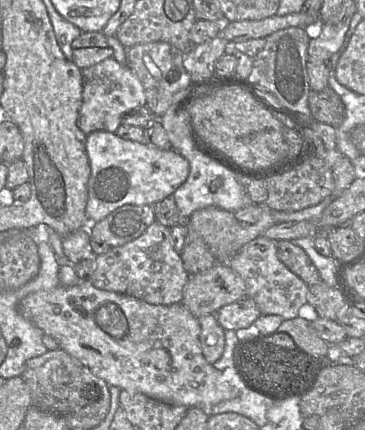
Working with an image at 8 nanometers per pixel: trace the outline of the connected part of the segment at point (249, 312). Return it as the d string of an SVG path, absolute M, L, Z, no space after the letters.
M245 296L221 307L216 317L224 330L253 330L254 322L262 315L256 303Z

